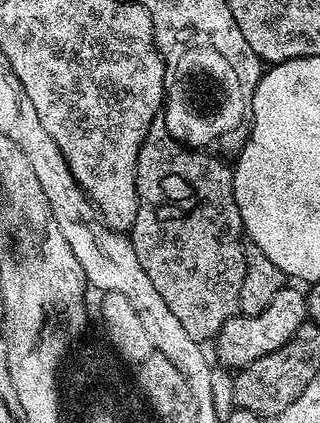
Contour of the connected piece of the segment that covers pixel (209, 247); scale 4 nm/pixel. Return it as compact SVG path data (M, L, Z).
M164 120L153 121L139 147L139 155L137 156L137 210L135 211L133 227L127 233L129 240L135 247L135 255L139 255L139 263L142 265L143 271L147 271L147 279L151 279L155 291L159 291L163 303L167 303L167 308L175 314L175 319L179 319L179 323L186 329L187 335L191 335L191 339L202 343L208 342L208 337L209 340L214 338L223 322L238 312L239 287L243 283L243 275L245 274L243 226L239 207L235 203L235 195L233 194L233 171L228 164L225 166L221 161L224 160L212 152L190 149L188 145L177 141L171 135L169 128L166 127Z

